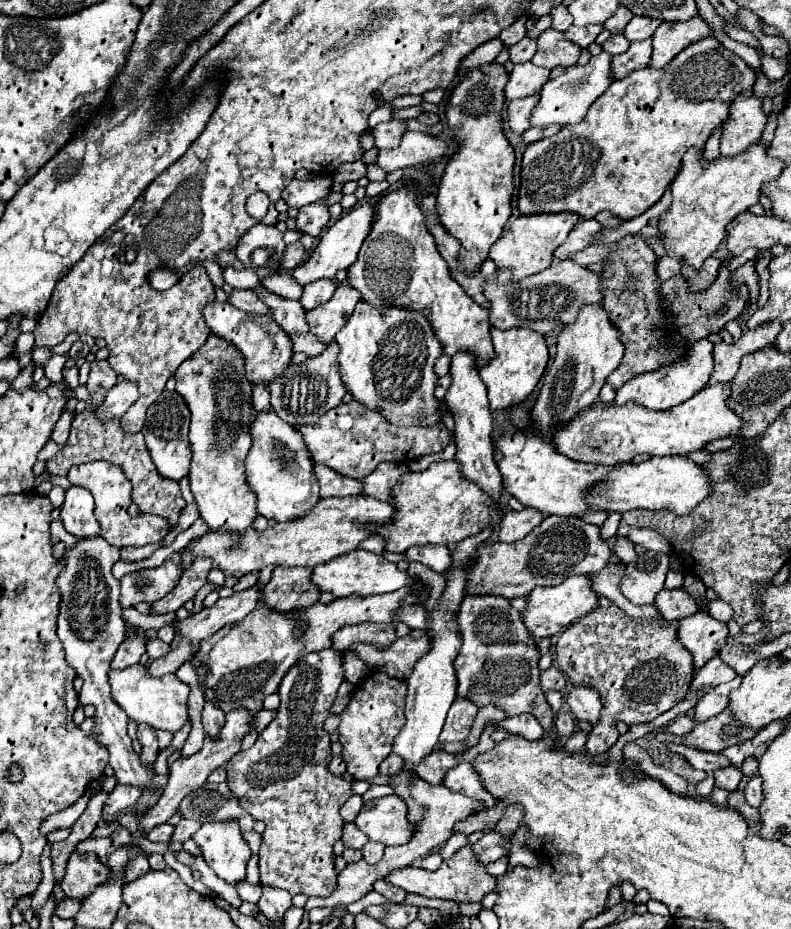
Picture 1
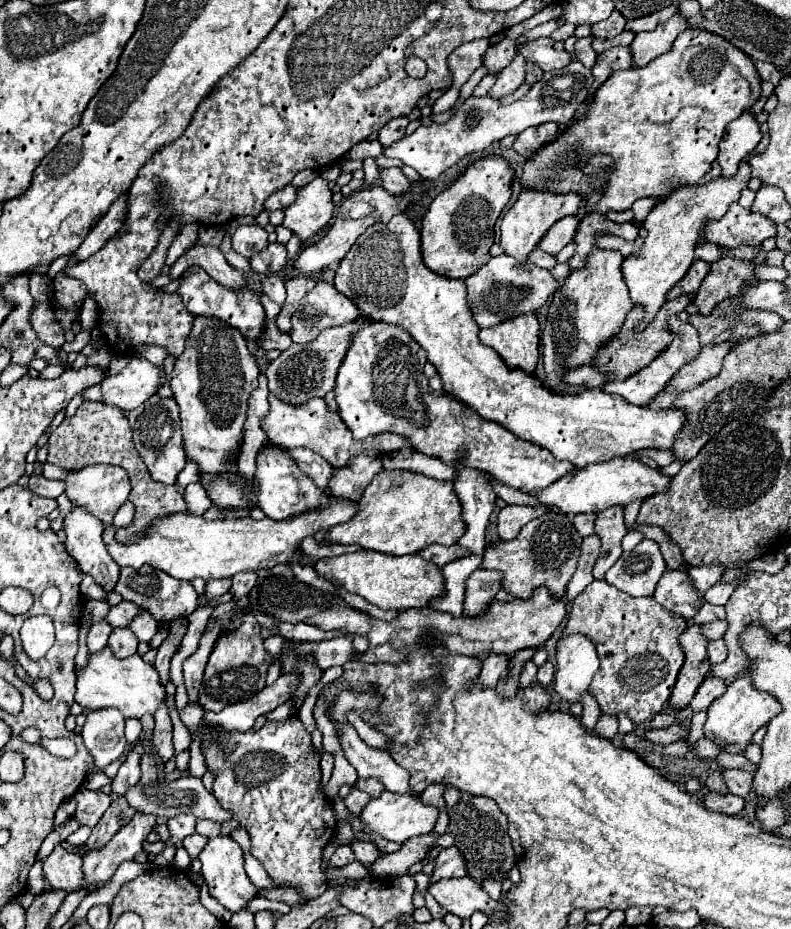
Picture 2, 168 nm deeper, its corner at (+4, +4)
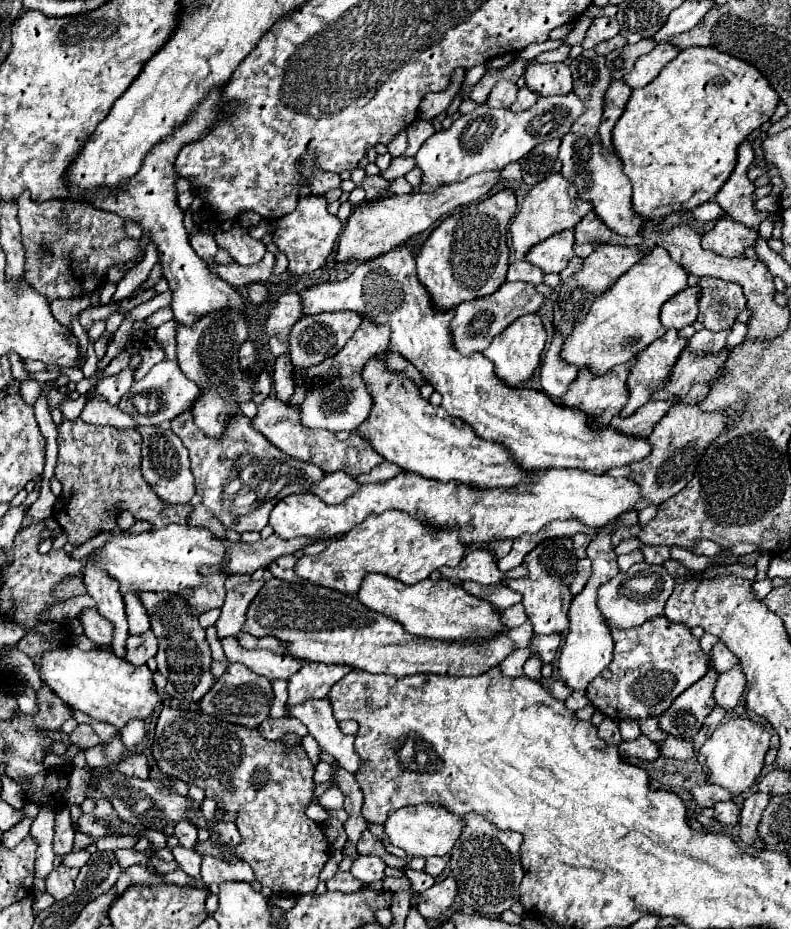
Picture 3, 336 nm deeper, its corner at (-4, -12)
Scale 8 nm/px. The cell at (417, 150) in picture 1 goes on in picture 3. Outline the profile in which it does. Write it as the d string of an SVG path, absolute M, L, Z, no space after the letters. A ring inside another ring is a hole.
M573 92L539 98L535 106L523 112L511 112L509 108L489 108L487 104L481 104L473 112L459 116L449 130L435 132L425 140L415 156L417 166L423 170L421 190L431 192L443 184L465 180L471 174L501 170L503 166L523 158L537 144L563 138L581 114L583 102Z

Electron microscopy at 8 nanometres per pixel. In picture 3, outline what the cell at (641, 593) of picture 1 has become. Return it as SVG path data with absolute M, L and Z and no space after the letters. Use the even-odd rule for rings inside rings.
M647 562L633 564L627 572L619 572L611 580L607 580L603 588L599 588L597 610L601 612L609 628L625 628L625 630L637 628L643 622L663 614L665 602L671 596L673 588L675 588L675 582L671 580L671 576L667 576L667 570L663 566L655 566Z

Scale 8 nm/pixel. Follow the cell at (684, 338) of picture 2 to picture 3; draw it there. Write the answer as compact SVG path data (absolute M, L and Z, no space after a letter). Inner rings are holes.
M671 328L649 344L633 362L627 378L627 390L629 400L619 412L621 416L631 416L639 406L649 402L651 388L657 388L663 384L663 380L669 376L669 368L675 364L679 354L685 350L687 340L679 338L677 330Z

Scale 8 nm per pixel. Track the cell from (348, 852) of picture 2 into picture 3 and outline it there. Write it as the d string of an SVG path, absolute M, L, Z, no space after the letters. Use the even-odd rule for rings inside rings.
M337 872L331 880L325 882L327 890L337 890L337 892L343 892L343 894L349 894L349 892L357 892L361 890L361 882L355 880L349 872Z

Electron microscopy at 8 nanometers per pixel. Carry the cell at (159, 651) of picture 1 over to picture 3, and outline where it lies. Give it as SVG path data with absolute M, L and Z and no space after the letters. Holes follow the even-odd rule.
M125 592L123 594L123 602L125 602L125 614L129 620L129 634L139 634L139 632L147 632L149 626L149 614L145 610L145 606L139 600L137 592Z

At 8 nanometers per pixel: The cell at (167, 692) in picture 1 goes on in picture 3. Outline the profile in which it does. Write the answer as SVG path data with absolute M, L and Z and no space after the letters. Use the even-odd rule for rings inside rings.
M61 646L43 654L37 664L39 676L53 694L57 694L73 710L81 710L87 716L123 728L129 720L153 714L159 696L153 684L153 672L147 666L133 666L127 660L117 658L109 650L91 650L83 652L75 646Z

